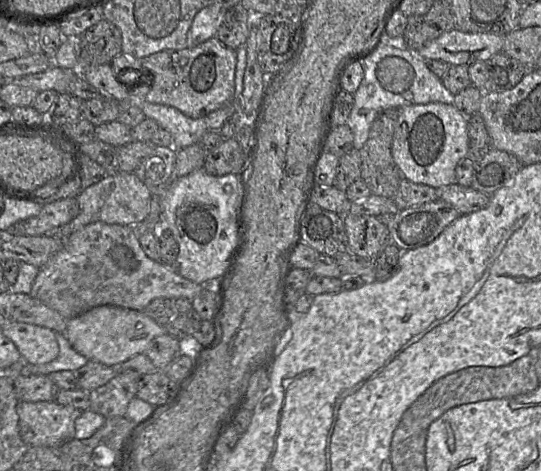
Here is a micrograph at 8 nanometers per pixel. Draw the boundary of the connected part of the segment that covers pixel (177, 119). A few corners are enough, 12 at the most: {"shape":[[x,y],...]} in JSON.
{"shape":[[134,100],[147,118],[170,132],[173,148],[200,143],[205,117],[173,107]]}

